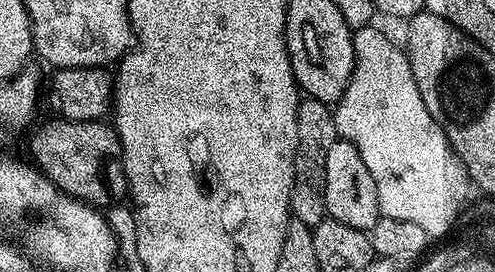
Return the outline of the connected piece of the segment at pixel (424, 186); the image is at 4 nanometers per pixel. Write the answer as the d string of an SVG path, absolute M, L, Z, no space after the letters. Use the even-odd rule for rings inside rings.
M372 24L364 25L361 28L353 29L353 67L349 75L349 81L345 84L345 89L341 92L340 101L336 102L335 108L332 110L333 122L337 128L337 136L342 141L349 141L359 151L359 155L363 157L363 163L367 165L367 171L371 171L371 179L375 179L375 191L379 195L379 207L381 208L382 217L390 217L391 219L403 219L406 223L415 223L418 227L423 227L423 231L427 231L430 239L441 237L453 225L453 220L457 217L457 212L461 212L467 201L467 191L465 188L470 188L471 182L465 172L465 164L462 163L460 157L449 145L449 140L443 135L443 131L437 128L435 119L426 116L423 123L417 129L417 125L413 121L409 121L405 125L405 141L401 137L397 137L397 109L396 105L400 103L401 97L411 97L414 105L417 107L423 106L423 95L419 95L419 87L415 83L415 75L411 71L411 63L408 56L400 44L397 45L393 41L388 41L379 30L373 29ZM413 185L417 185L417 193L433 193L433 197L457 197L457 201L409 201L409 193L413 193Z

